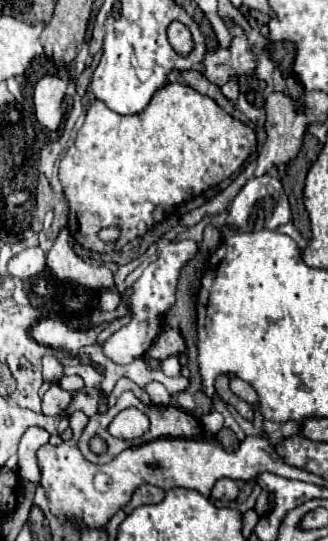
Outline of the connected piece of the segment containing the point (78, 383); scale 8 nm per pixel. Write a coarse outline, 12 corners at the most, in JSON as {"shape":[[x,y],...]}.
{"shape":[[65,376],[59,385],[74,394],[84,388],[81,376]]}

